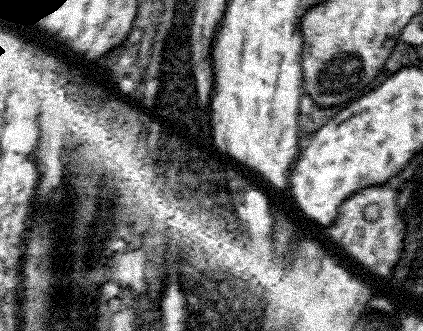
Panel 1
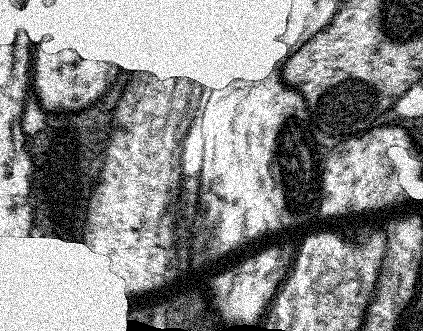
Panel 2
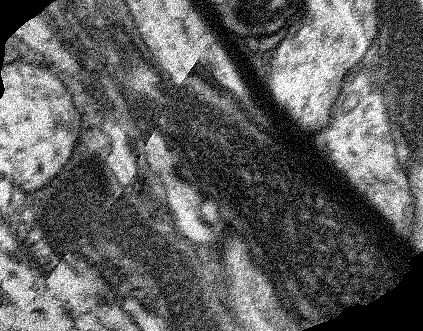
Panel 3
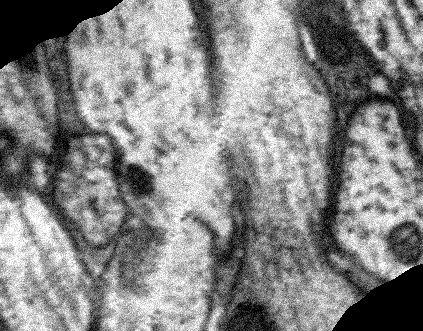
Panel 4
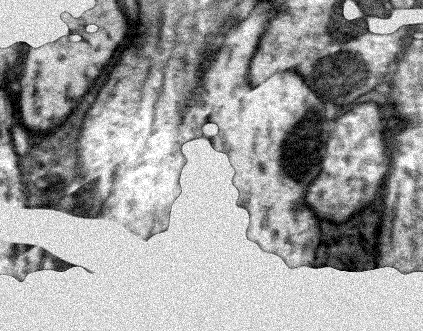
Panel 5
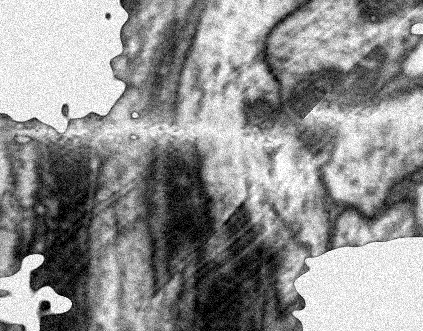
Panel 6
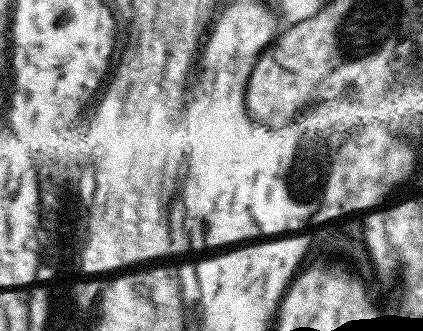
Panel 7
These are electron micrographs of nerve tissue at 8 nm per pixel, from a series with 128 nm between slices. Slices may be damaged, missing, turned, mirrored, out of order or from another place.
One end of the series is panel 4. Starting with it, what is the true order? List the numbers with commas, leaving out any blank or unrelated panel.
4, 5, 7, 2, 6, 3, 1

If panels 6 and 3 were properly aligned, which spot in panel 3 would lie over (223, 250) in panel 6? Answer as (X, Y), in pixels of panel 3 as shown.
(300, 209)

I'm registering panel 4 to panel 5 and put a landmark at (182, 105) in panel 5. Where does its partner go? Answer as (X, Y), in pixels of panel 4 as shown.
(255, 181)

